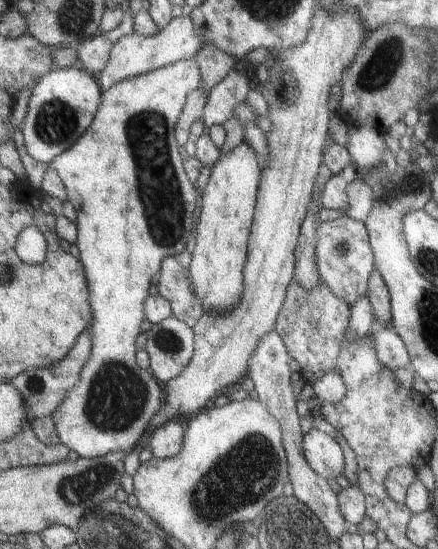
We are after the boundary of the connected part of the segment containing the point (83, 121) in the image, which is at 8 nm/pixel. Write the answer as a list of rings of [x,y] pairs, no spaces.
[[[76,66],[51,71],[35,86],[28,115],[20,129],[22,147],[36,161],[51,164],[65,154],[93,125],[104,89],[95,74]]]

